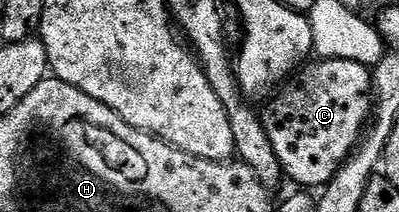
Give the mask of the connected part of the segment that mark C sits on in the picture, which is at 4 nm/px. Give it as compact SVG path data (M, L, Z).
M321 58L313 62L315 64L307 63L299 67L265 101L266 109L263 107L260 112L262 125L268 134L268 142L272 142L272 150L276 150L276 158L280 158L285 179L291 180L294 186L302 190L321 190L332 182L342 163L354 151L360 139L360 133L367 127L368 117L372 112L374 78L367 65L351 60Z

